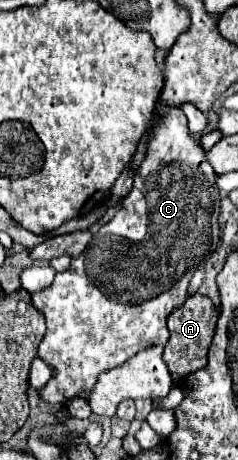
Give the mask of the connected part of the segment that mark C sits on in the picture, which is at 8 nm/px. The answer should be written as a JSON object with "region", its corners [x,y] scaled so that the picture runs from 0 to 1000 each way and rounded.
{"region":[[[697,235],[672,248],[672,278],[622,313],[613,348],[571,374],[563,409],[487,470],[395,509],[353,552],[303,561],[286,587],[235,596],[218,622],[134,639],[134,665],[193,691],[193,726],[160,752],[160,778],[227,809],[160,848],[176,874],[277,883],[311,865],[370,870],[429,809],[521,791],[613,757],[706,748],[714,722],[697,691],[773,661],[807,596],[924,535],[916,417],[908,374],[874,357],[849,313],[798,296],[782,248],[756,235]]]}

